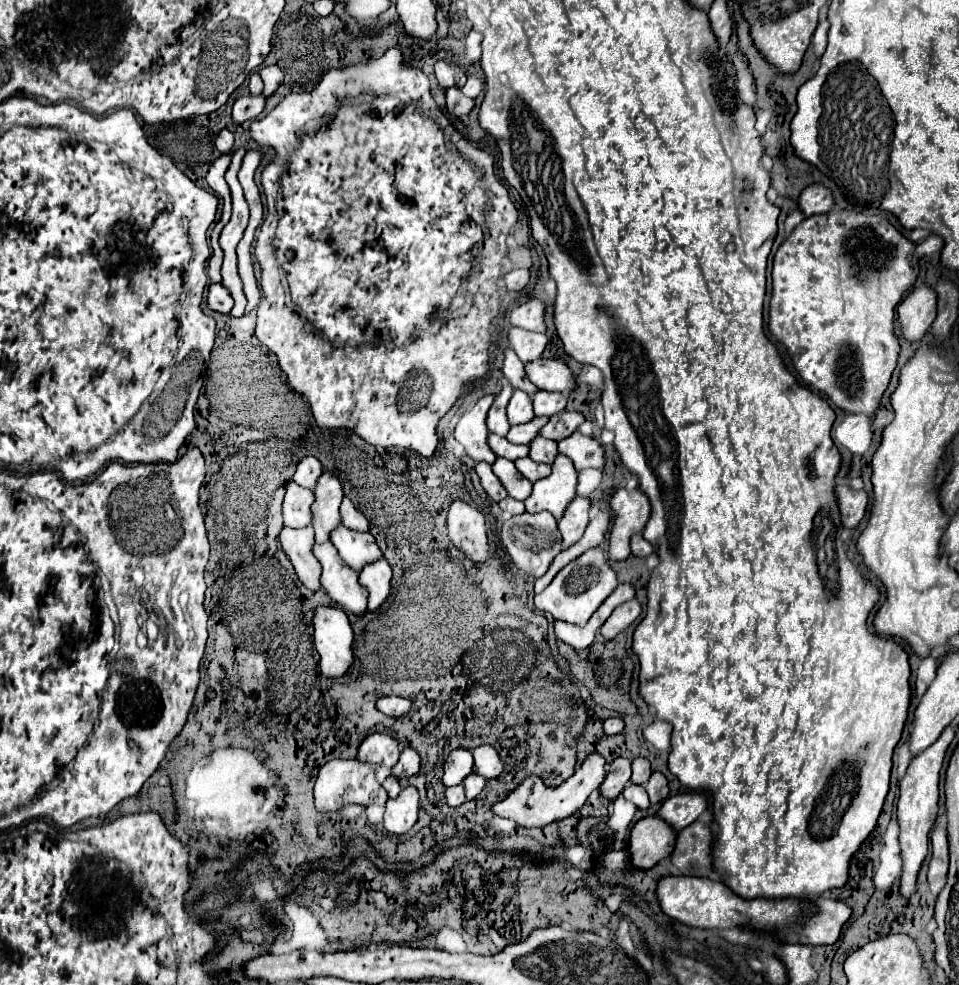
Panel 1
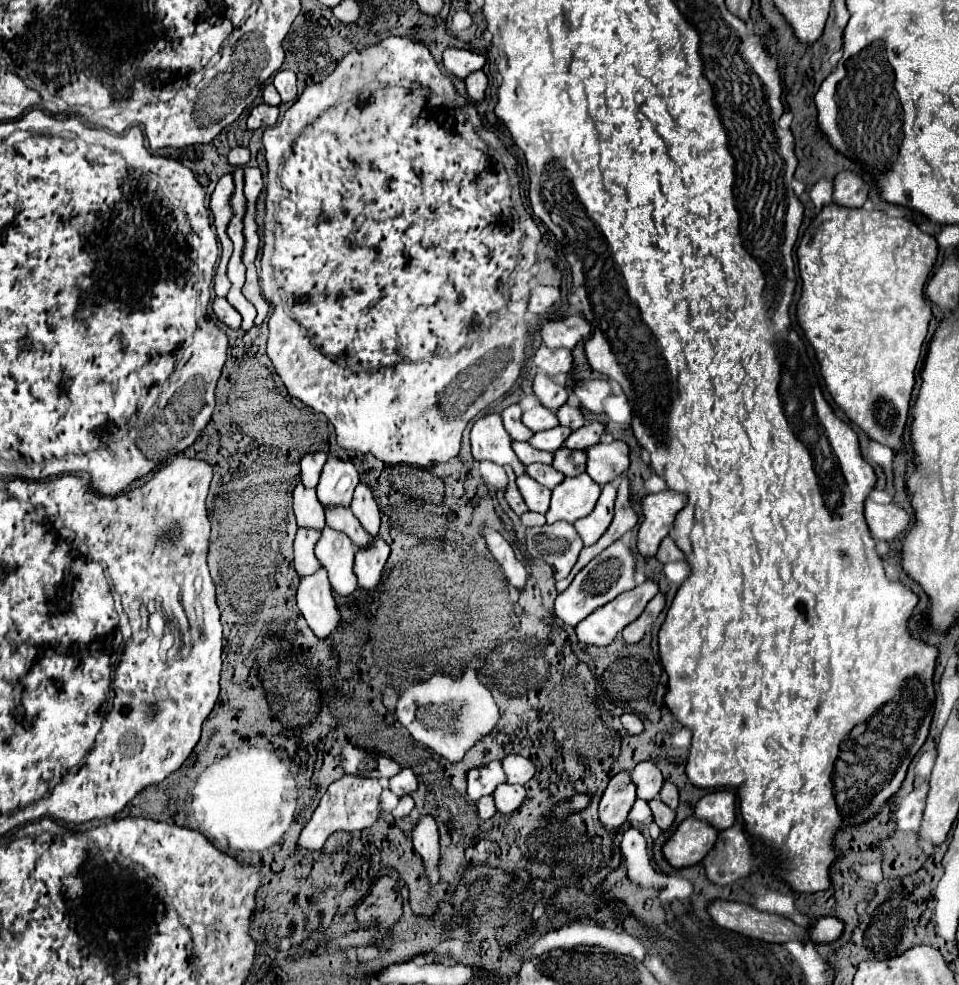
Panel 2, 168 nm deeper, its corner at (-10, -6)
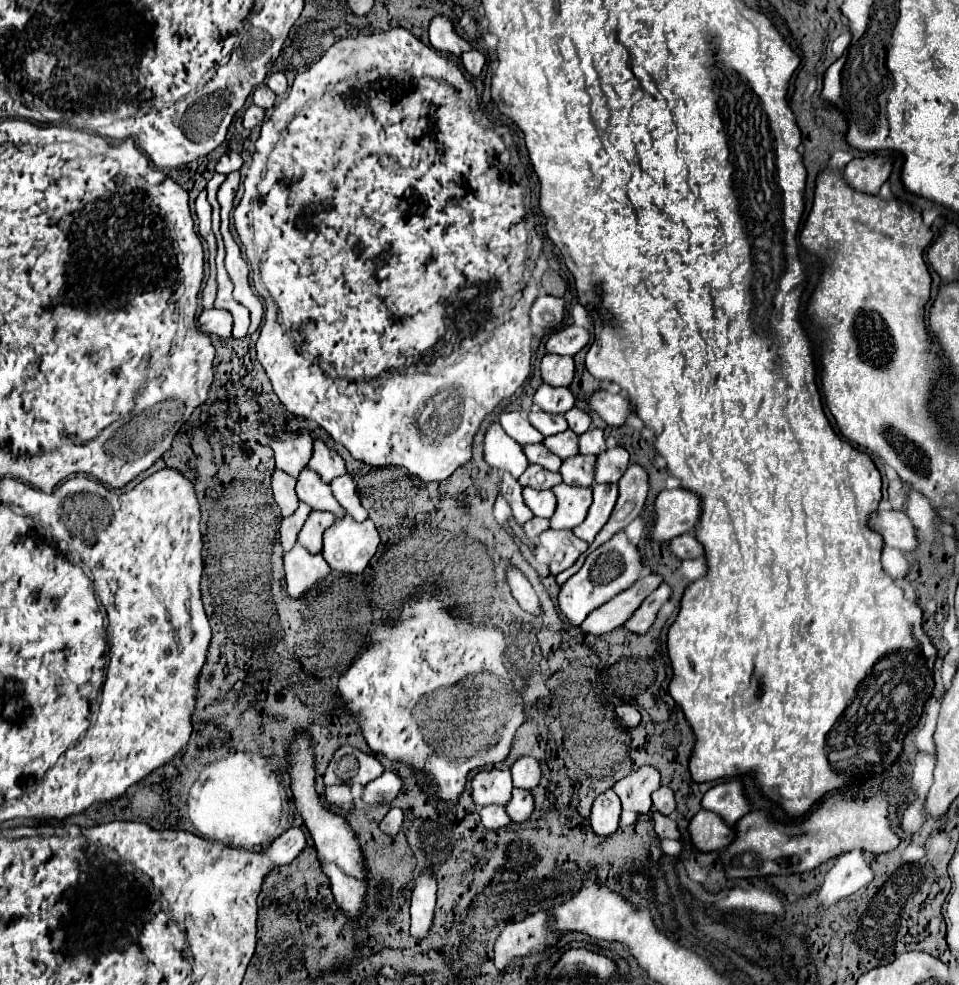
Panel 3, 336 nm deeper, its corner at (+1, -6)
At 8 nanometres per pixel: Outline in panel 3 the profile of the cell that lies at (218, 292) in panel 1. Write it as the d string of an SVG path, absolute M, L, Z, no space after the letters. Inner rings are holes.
M220 308L202 310L202 314L198 316L198 326L206 334L230 338L232 336L232 314L226 310L220 310Z

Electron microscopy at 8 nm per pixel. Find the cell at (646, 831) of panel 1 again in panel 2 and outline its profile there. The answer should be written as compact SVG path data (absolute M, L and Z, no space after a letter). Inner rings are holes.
M687 818L663 846L667 862L675 868L699 864L717 842L719 830L705 820Z

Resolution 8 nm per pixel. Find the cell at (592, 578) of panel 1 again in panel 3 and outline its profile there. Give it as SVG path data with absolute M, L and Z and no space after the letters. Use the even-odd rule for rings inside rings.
M624 532L614 534L606 544L602 544L600 548L590 552L584 566L572 578L568 578L564 582L564 586L560 588L560 594L558 594L560 614L566 618L566 622L570 626L578 626L586 618L586 614L590 614L594 608L602 606L616 594L630 588L632 582L636 582L640 570L642 570L642 564L640 564L640 554L638 554L636 546L632 546L628 542Z

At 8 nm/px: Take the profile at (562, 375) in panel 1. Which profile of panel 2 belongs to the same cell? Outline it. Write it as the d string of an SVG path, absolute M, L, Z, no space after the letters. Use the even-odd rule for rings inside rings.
M587 380L587 382L581 382L579 386L575 386L571 390L571 394L583 408L587 408L589 412L601 414L603 400L609 398L613 394L613 390L607 380Z

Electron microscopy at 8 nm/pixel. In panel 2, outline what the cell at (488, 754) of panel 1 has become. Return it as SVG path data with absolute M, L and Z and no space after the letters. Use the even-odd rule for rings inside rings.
M509 754L503 760L503 770L507 774L507 782L509 784L525 784L537 772L533 762L529 762L529 758L523 758L519 754Z

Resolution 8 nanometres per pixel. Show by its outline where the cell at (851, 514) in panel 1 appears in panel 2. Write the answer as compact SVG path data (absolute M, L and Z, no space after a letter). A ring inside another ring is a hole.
M865 502L865 520L875 540L895 540L901 538L911 528L911 514L895 504L875 504Z

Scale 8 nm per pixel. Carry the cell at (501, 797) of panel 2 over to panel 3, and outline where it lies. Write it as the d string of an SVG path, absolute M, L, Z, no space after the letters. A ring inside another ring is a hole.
M514 788L512 790L512 798L510 802L504 806L506 814L512 818L512 822L524 822L526 818L530 818L532 810L534 810L534 802L532 802L532 794L528 790L520 790Z

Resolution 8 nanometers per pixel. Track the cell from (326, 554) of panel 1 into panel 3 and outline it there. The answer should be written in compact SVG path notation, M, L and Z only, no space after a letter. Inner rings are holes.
M312 512L310 518L306 520L306 524L302 526L300 534L298 534L300 544L312 554L320 554L322 552L322 536L334 522L336 522L336 518L332 514Z

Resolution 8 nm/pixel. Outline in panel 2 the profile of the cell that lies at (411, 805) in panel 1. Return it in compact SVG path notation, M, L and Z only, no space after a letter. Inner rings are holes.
M423 816L417 826L413 828L413 846L421 854L425 868L427 868L427 880L429 886L435 886L439 882L439 834L437 824L431 816Z

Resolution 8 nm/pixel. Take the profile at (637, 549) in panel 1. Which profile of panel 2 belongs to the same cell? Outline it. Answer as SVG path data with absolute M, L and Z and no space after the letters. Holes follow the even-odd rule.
M665 538L659 546L659 552L657 552L657 560L667 564L667 562L675 562L675 560L685 560L685 554L681 554L681 550L677 548L677 544L673 542L673 538Z

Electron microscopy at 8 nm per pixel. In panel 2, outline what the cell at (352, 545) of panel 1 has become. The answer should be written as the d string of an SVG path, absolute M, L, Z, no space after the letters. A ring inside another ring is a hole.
M335 506L333 510L325 510L325 520L331 528L341 530L345 534L349 534L349 538L353 540L353 544L357 548L361 546L369 546L371 544L371 536L363 530L363 526L359 524L359 520L355 518L355 514L351 512L349 506Z

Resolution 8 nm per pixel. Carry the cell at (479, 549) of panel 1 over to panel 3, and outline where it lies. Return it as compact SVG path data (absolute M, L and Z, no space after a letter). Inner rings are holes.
M512 564L506 566L506 582L508 582L510 592L516 598L516 602L520 604L522 610L532 612L532 614L540 612L540 602L538 602L538 596L534 592L534 588L530 586L528 578Z

